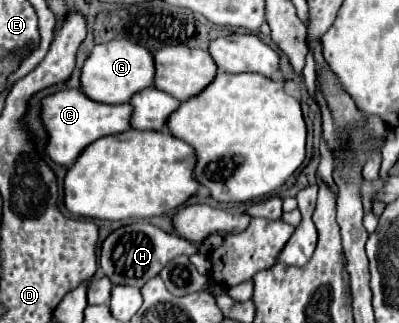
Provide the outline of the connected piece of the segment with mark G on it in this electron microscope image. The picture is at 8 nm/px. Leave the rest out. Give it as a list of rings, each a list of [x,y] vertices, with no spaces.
[[[110,40],[96,44],[92,54],[86,58],[80,72],[80,90],[96,102],[102,104],[126,104],[142,88],[152,86],[154,78],[154,58],[152,54],[130,40]]]

